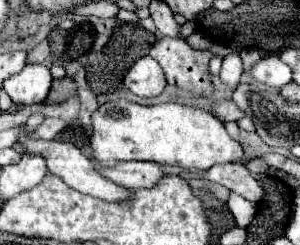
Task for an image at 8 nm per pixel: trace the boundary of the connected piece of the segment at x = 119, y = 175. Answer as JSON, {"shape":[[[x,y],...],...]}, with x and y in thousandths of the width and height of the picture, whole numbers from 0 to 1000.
{"shape":[[[297,637],[297,653],[363,735],[377,735],[383,751],[417,759],[417,767],[450,767],[450,776],[510,767],[543,718],[557,718],[543,678],[517,669],[517,661],[397,661],[383,686],[357,686],[357,678],[330,669],[323,653],[310,653],[310,637]]]}

